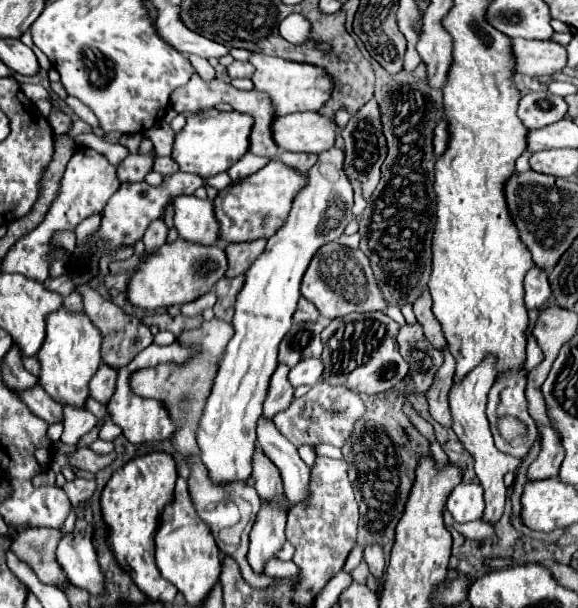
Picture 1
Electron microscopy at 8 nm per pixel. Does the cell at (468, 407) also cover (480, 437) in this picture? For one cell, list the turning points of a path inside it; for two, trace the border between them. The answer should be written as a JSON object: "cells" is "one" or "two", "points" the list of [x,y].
{"cells":"one","points":[[480,422]]}

